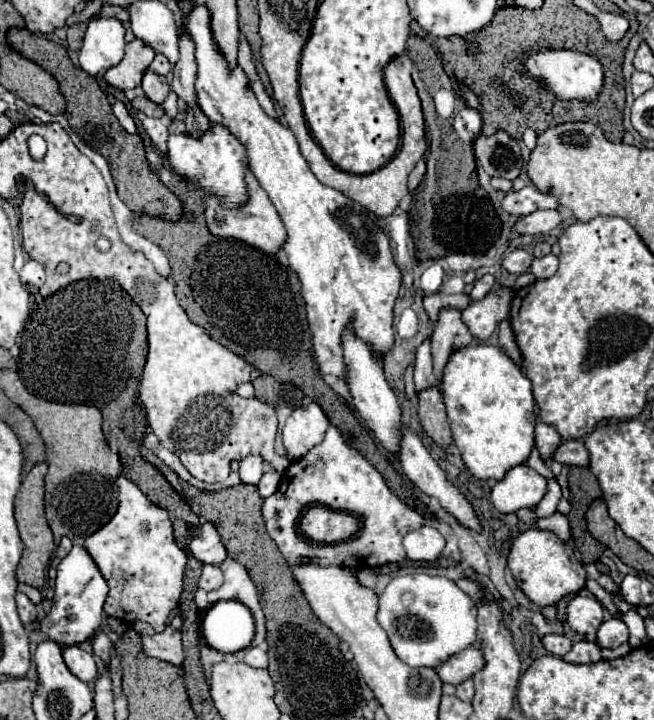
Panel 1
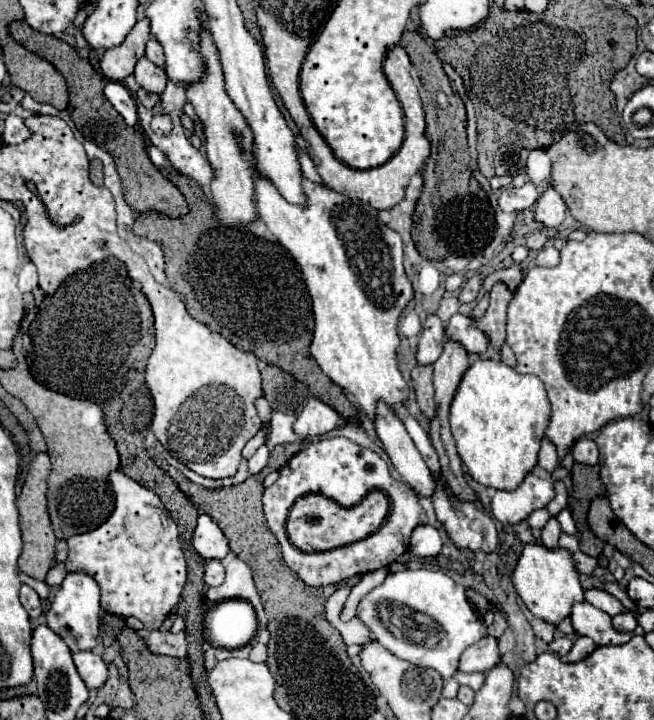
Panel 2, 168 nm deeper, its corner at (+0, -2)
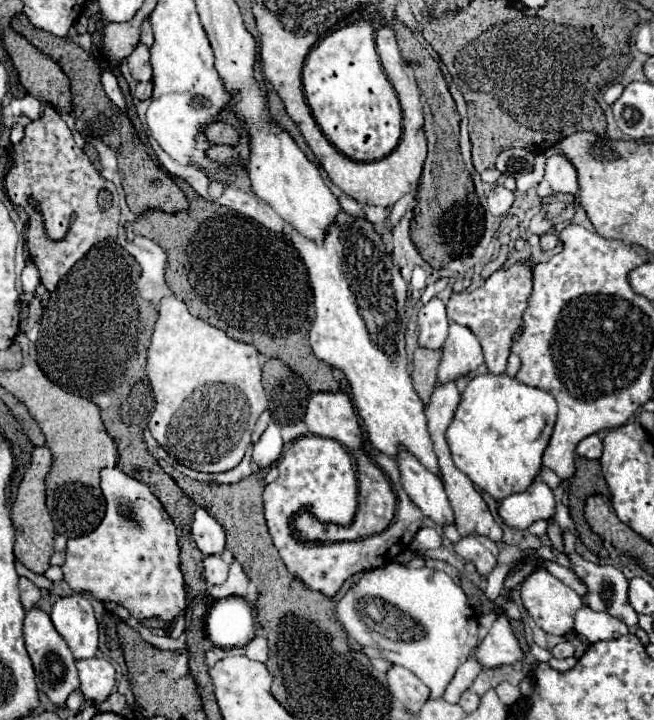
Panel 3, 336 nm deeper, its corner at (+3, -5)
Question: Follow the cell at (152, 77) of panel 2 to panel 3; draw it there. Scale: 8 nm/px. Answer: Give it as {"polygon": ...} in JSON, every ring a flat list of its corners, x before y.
{"polygon":[[138,44,138,48,128,58,130,74,136,82,148,82,152,80,152,66,150,66,150,50,144,44]]}

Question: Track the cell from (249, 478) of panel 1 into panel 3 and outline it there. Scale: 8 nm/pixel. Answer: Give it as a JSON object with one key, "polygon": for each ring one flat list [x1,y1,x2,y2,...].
{"polygon":[[272,422,266,432,262,434,260,442,254,444,254,450,252,450,252,460,260,466,260,468,266,468,266,466,272,466,280,452,282,452,282,436,280,436,280,428]]}

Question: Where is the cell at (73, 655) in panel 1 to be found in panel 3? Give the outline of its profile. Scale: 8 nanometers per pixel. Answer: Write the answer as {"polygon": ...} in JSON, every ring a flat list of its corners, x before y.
{"polygon":[[88,658,76,660,76,668,80,674,80,690,90,702,104,702,116,684,114,666,104,658]]}

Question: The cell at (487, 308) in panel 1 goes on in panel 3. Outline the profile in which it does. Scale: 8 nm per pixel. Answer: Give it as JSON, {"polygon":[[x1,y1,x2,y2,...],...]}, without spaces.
{"polygon":[[450,322,450,332,442,348,442,362,438,368,438,382,456,380,462,374,474,372,484,362,478,338,456,322]]}

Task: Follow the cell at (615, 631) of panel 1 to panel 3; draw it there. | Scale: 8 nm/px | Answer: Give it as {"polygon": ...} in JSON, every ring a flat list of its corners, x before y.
{"polygon":[[564,530,564,534,562,534,562,538,564,538,564,546,566,546,566,552,568,552,568,556,570,556,570,560,572,560,572,570,580,576,580,580,588,586,588,594,586,594,586,598,584,600,588,600,588,606,592,608,592,610,600,610,600,612,608,612,610,616,614,616,614,618,618,618,618,620,622,620,626,626,636,626,638,624,638,614,636,614,636,610,630,606,630,602,628,602,628,594,626,594,626,590,628,590,628,580,624,578,624,574,618,570,618,568,614,568,614,566,598,566,598,564,592,564,592,562,588,562,588,560,584,560,582,556,578,556,576,552,574,552,574,542,572,542,572,532,570,530]]}

